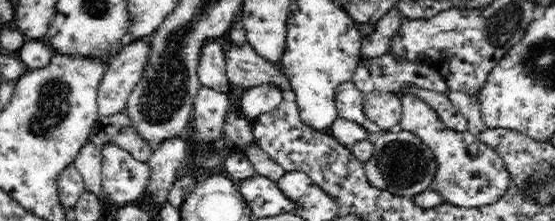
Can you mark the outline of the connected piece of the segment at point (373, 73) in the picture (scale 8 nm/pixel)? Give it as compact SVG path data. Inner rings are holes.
M389 52L376 58L363 59L351 80L365 94L375 90L401 94L402 90L408 85L443 94L447 94L446 91L449 88L442 75L439 75L436 71L419 63L409 62L403 57L396 58Z

